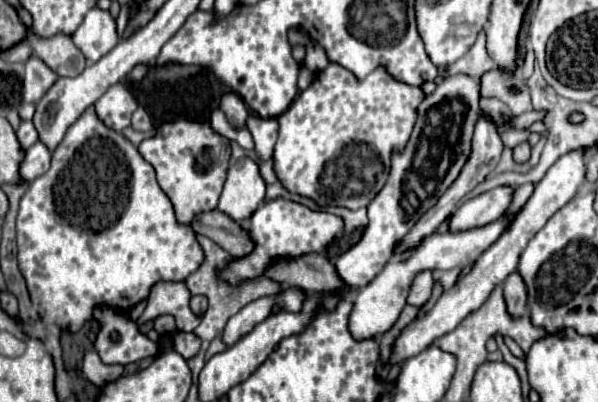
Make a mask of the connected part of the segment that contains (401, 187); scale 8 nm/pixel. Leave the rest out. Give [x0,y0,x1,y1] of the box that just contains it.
[334,74,480,292]

